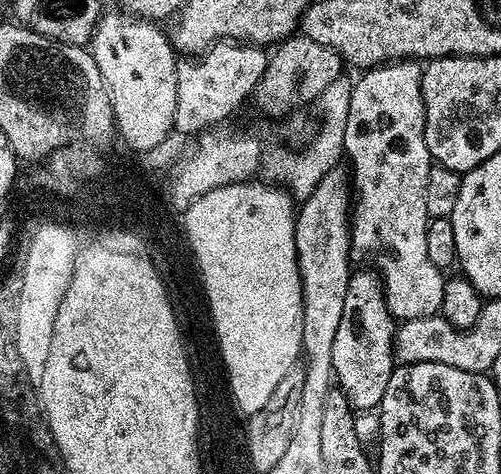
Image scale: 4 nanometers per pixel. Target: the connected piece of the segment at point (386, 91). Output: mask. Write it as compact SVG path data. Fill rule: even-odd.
M390 61L379 67L368 68L364 72L365 75L361 80L353 83L353 92L351 93L351 109L347 113L347 129L345 130L345 147L353 147L353 151L365 151L365 155L357 155L357 159L365 159L365 171L381 171L381 167L369 167L369 163L377 163L377 159L381 159L381 155L377 155L377 143L385 143L385 147L389 147L389 151L393 151L393 147L397 147L397 151L401 151L401 207L393 207L393 203L381 203L381 207L359 207L355 203L351 207L351 222L349 224L349 253L354 260L357 259L363 263L361 265L369 265L365 263L374 263L376 270L379 272L384 282L384 292L386 304L394 320L404 321L407 319L418 319L419 317L427 317L440 312L441 302L443 301L444 285L446 276L443 274L442 268L436 267L431 262L431 257L427 257L427 229L425 224L429 222L430 217L427 211L427 179L428 174L434 165L433 158L429 156L427 149L427 141L425 140L425 106L423 105L423 93L421 92L421 72L422 64L417 61Z

